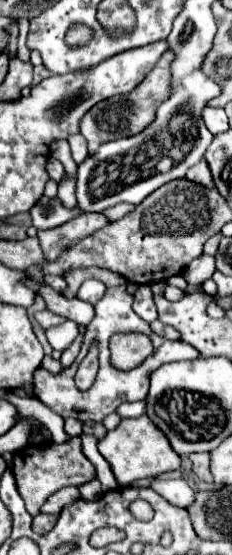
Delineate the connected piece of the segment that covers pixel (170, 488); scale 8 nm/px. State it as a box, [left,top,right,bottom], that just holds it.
[152,480,194,508]

